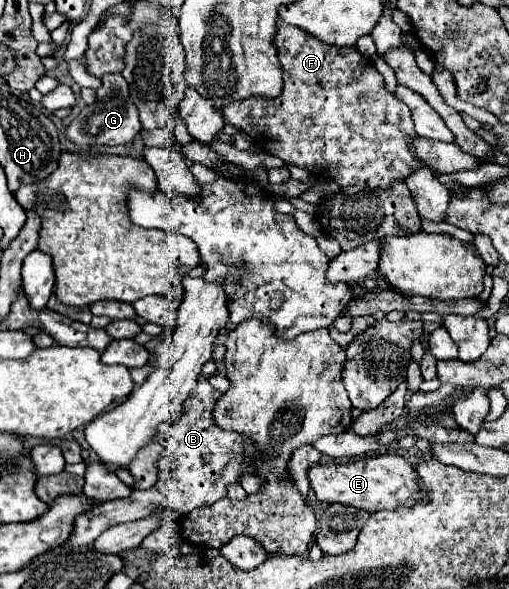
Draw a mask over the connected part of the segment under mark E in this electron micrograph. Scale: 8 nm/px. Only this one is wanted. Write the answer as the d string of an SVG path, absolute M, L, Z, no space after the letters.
M386 454L374 458L362 458L348 464L316 464L308 472L310 486L320 502L328 504L344 504L366 510L370 514L378 510L396 510L396 508L410 508L418 502L428 502L428 494L418 478L418 472L412 468L408 460L402 456Z

